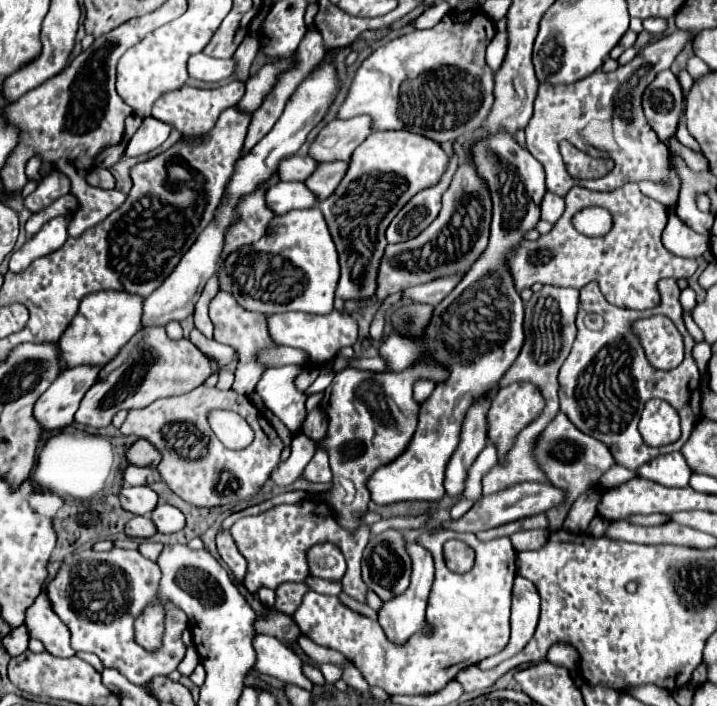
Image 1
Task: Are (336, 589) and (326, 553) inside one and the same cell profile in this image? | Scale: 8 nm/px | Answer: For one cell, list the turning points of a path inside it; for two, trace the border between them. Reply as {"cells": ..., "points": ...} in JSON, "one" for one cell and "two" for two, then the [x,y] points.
{"cells":"two","points":[[309,575],[329,581],[343,581]]}

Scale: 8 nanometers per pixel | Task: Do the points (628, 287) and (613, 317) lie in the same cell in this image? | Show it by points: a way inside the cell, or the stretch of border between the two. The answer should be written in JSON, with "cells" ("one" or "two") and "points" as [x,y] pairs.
{"cells":"two","points":[[585,287],[591,282],[596,282],[599,284],[604,297],[611,304],[617,305],[619,308],[645,311],[661,304],[659,282],[667,278]]}

